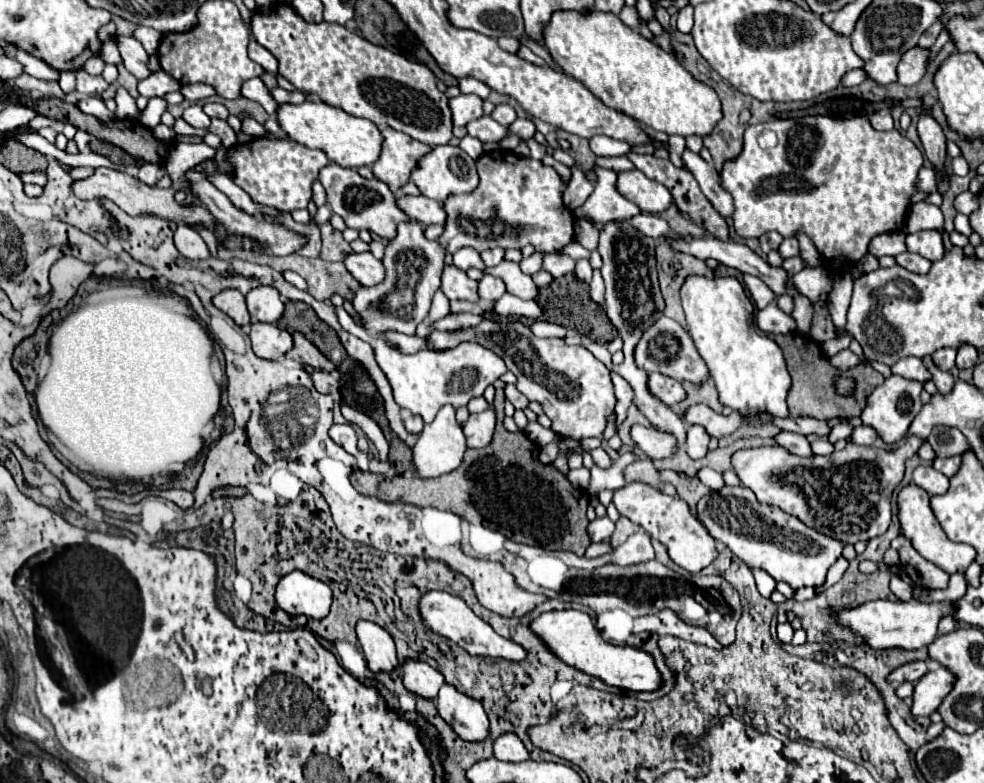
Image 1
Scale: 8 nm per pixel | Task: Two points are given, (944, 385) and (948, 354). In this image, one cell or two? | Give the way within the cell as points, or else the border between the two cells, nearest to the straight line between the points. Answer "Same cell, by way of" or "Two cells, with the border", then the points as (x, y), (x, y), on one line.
Two cells, with the border (932, 356), (933, 361), (943, 371), (955, 373)

